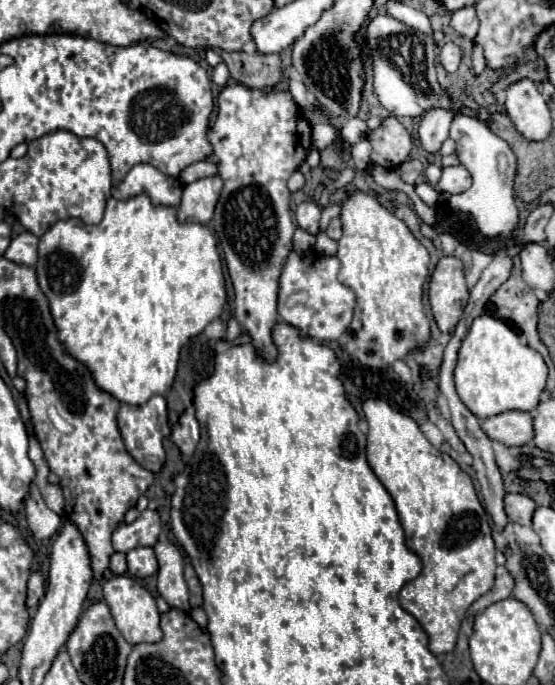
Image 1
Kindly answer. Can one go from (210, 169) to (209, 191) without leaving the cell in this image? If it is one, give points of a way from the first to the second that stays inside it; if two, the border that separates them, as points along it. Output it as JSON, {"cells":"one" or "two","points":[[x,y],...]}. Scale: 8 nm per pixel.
{"cells":"two","points":[[184,185],[190,184],[191,182],[195,182],[195,180],[200,180],[201,178],[217,175]]}

